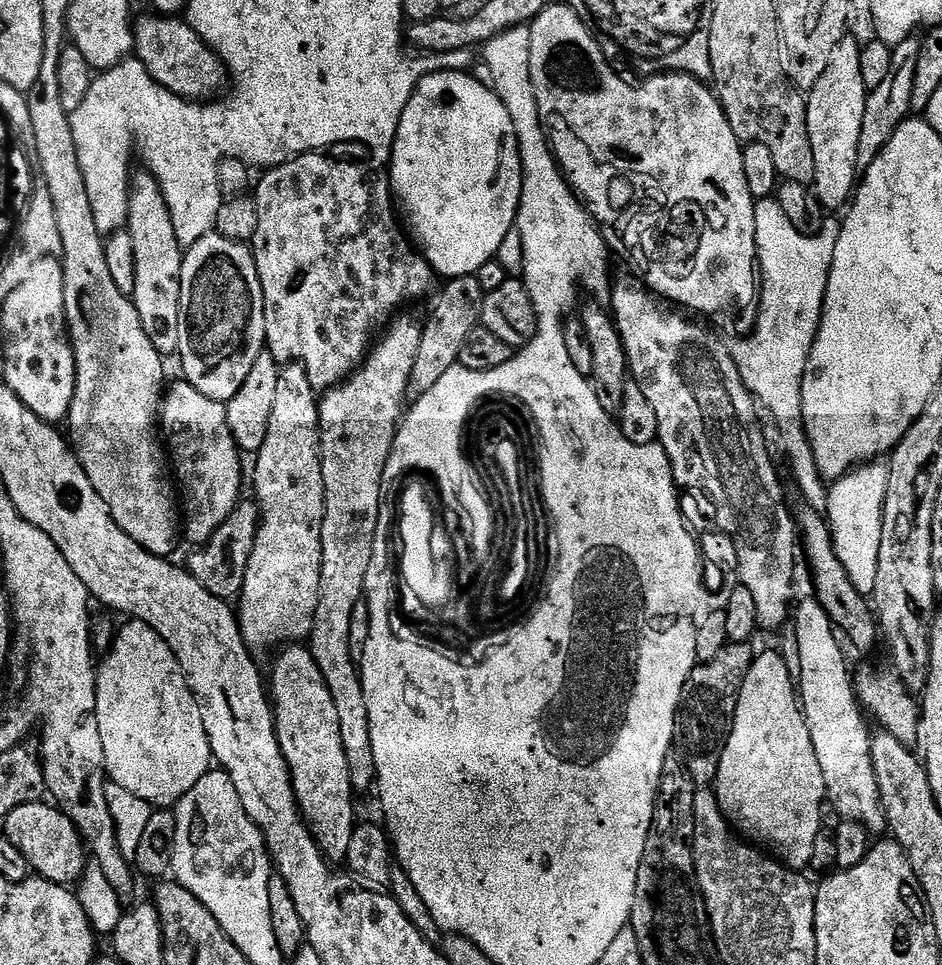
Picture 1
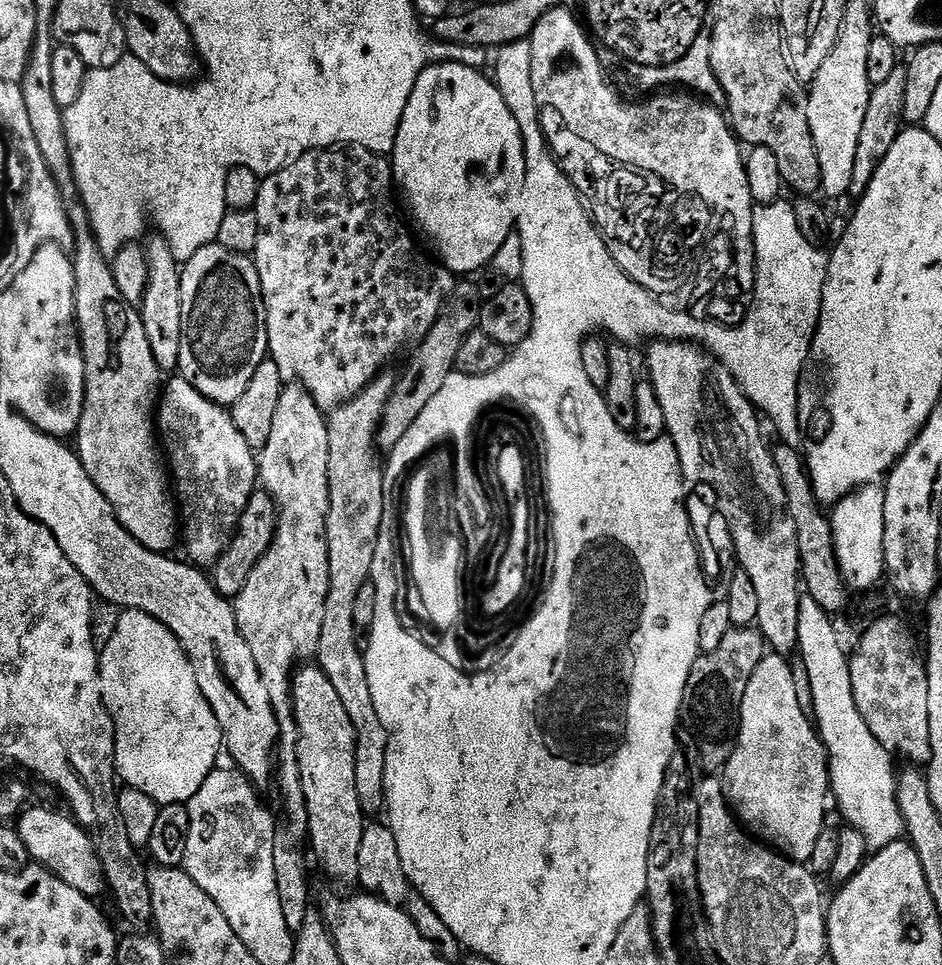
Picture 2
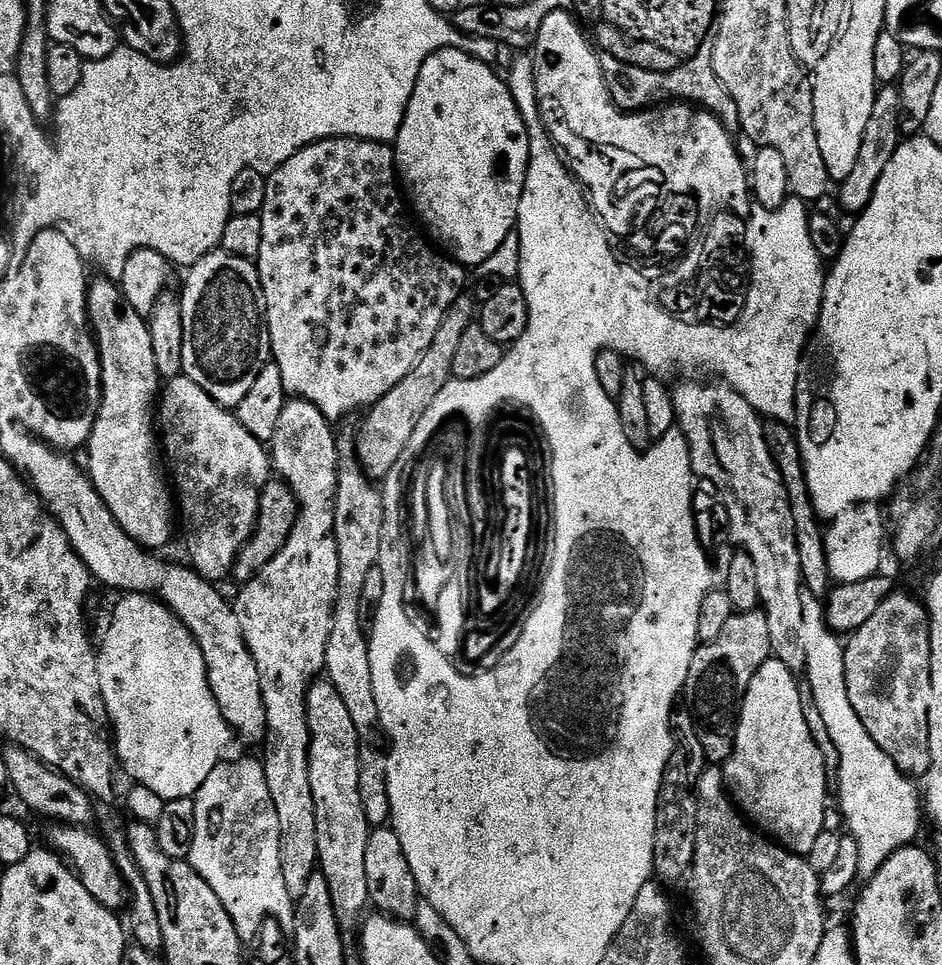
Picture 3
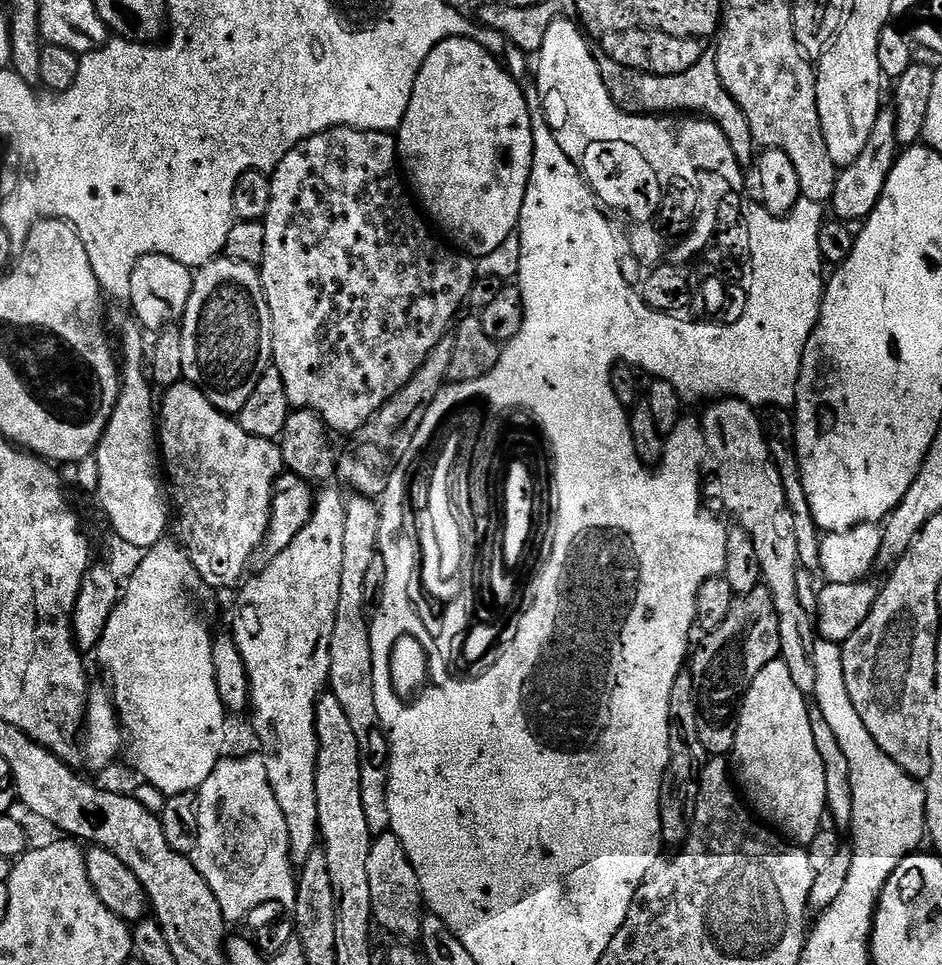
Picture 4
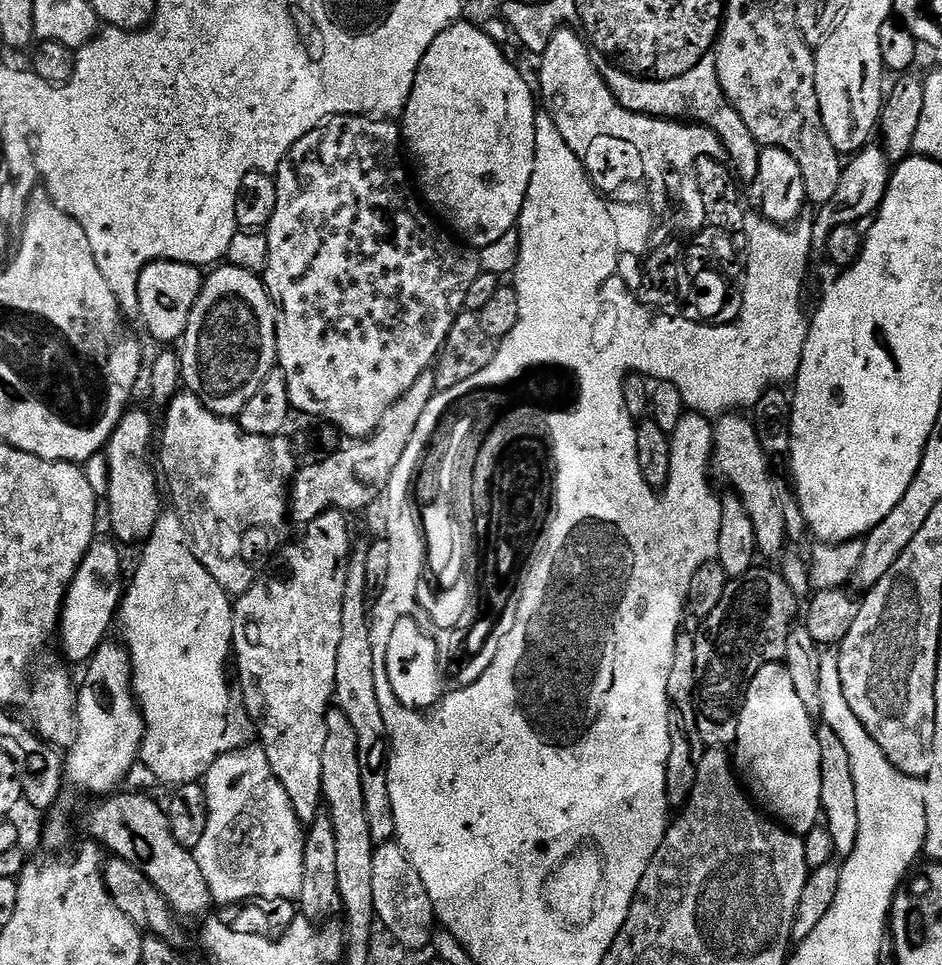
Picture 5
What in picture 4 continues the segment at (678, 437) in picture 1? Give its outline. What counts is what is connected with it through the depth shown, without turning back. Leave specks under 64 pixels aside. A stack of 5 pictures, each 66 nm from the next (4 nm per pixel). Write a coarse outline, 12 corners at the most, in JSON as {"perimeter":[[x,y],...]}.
{"perimeter":[[709,403],[702,448],[720,500],[754,542],[779,659],[815,690],[814,620],[798,542],[757,409]]}

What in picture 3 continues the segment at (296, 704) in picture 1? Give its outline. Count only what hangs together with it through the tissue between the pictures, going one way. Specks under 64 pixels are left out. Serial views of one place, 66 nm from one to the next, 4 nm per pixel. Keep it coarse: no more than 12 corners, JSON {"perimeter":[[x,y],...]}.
{"perimeter":[[326,678],[308,688],[318,872],[341,932],[370,904],[360,739]]}

